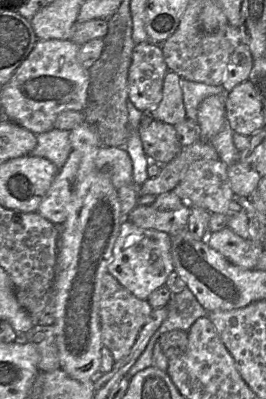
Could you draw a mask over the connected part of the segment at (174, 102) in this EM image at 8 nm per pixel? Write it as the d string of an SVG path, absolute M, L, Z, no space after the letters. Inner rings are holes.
M169 70L164 77L161 101L149 113L144 114L150 114L153 118L171 125L176 125L188 118L184 107L180 80L181 77L177 73Z

